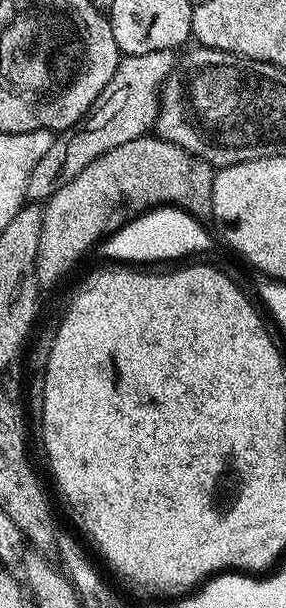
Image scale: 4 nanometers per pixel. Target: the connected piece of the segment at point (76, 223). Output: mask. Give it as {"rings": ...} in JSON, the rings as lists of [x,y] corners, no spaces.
{"rings":[[[150,133],[124,141],[124,145],[116,145],[116,149],[108,149],[108,153],[96,157],[92,165],[84,165],[72,181],[45,200],[36,264],[37,282],[54,283],[77,265],[76,256],[62,255],[62,239],[79,243],[90,251],[94,243],[95,247],[101,244],[133,217],[163,205],[173,205],[201,221],[209,220],[214,173],[215,168],[200,157]]]}

